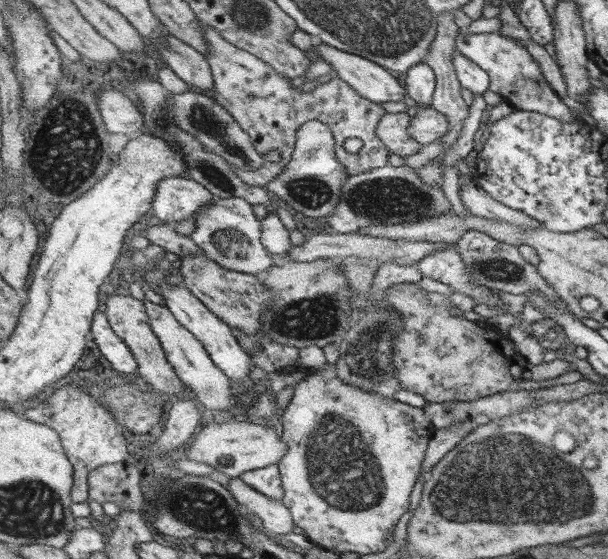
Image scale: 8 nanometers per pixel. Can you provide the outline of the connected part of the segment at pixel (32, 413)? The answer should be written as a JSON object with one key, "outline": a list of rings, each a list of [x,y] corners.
{"outline":[[[67,385],[55,391],[47,401],[37,403],[33,400],[33,403],[35,405],[27,409],[25,417],[56,429],[68,458],[72,460],[75,471],[72,500],[75,503],[89,501],[91,497],[88,477],[91,471],[110,463],[128,461],[129,441],[121,433],[122,427],[118,419],[107,406],[100,402],[99,398],[89,395],[89,389],[86,386]]]}

